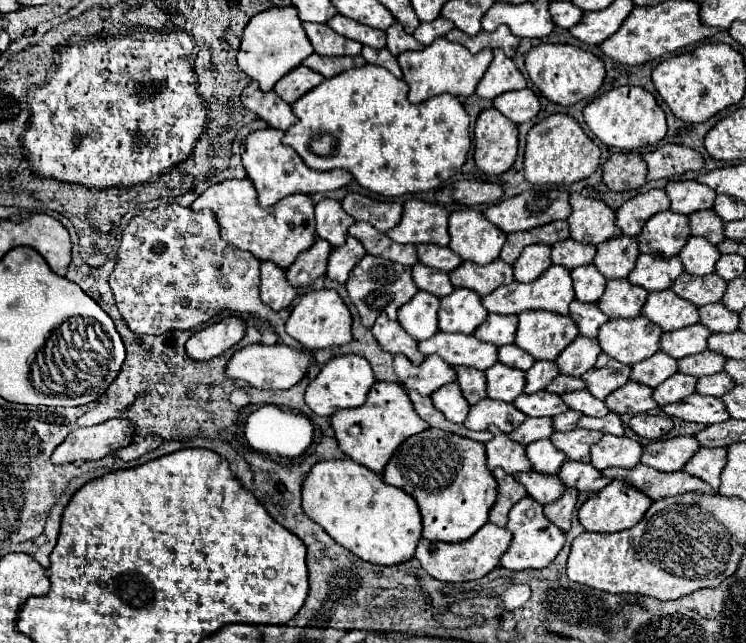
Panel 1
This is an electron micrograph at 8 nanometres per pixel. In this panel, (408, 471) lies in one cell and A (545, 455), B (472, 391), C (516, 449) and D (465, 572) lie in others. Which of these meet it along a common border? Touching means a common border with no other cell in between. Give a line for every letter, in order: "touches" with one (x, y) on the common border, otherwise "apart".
A: apart
B: apart
C: touches (486, 459)
D: touches (454, 542)

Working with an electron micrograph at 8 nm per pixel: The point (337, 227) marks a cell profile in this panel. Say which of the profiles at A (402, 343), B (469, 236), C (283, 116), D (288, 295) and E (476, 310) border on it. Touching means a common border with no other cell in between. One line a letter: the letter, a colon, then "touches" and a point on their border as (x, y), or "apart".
A: apart
B: apart
C: apart
D: apart
E: apart

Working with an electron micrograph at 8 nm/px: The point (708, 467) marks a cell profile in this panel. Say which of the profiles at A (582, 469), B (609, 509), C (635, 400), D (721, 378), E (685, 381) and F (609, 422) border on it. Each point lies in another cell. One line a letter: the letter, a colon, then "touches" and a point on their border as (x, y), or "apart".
A: apart
B: apart
C: apart
D: apart
E: apart
F: apart

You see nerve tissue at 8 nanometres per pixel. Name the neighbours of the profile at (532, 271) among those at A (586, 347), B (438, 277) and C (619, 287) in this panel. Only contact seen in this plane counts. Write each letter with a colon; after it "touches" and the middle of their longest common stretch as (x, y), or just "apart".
A: apart
B: apart
C: apart

